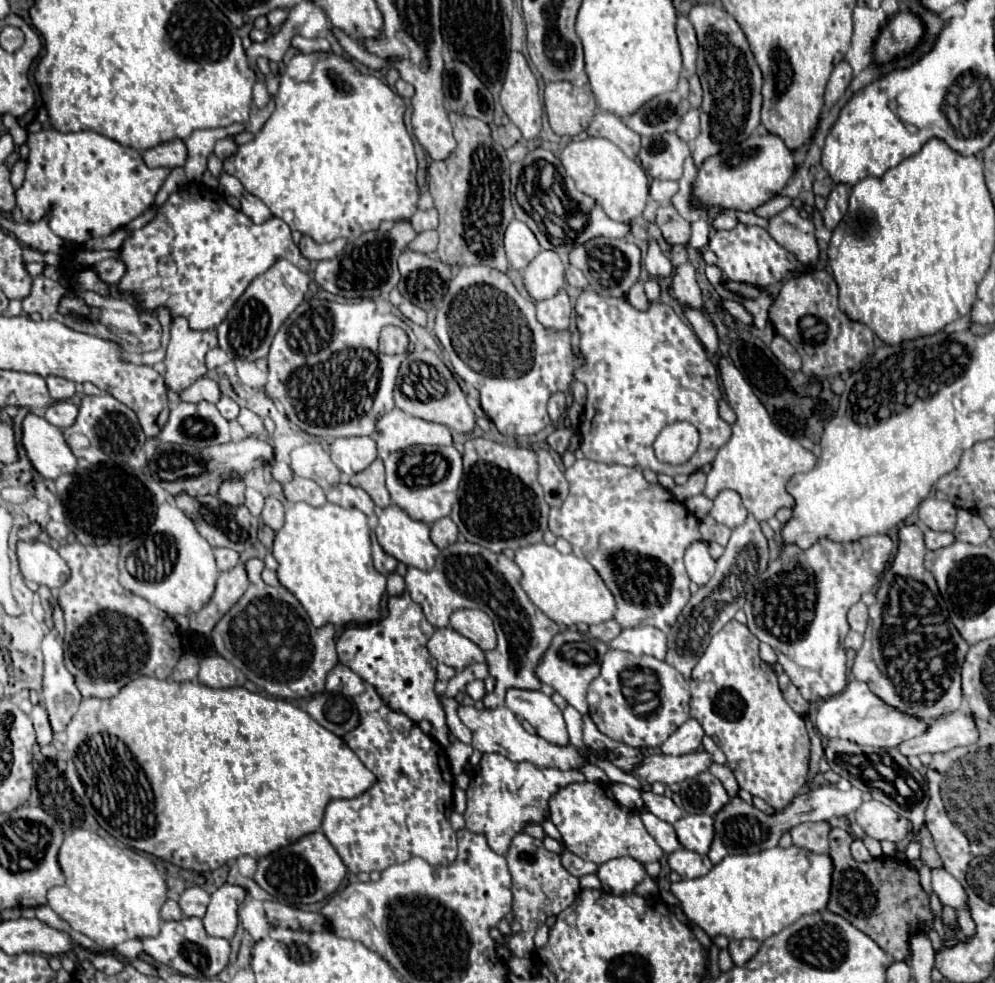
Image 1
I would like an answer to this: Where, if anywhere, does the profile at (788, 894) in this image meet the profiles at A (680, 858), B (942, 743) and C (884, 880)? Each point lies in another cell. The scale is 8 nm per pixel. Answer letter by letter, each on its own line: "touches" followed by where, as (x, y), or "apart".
A: touches (700, 876)
B: apart
C: touches (830, 886)

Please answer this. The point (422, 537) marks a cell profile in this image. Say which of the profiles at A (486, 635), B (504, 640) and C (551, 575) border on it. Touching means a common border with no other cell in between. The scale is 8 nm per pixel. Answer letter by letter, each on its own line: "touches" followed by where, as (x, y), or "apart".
A: apart
B: touches (421, 569)
C: apart

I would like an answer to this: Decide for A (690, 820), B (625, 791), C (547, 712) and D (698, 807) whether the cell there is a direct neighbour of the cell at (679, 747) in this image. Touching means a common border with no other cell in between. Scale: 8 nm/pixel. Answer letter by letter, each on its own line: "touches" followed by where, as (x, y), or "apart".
A: apart
B: apart
C: apart
D: apart

